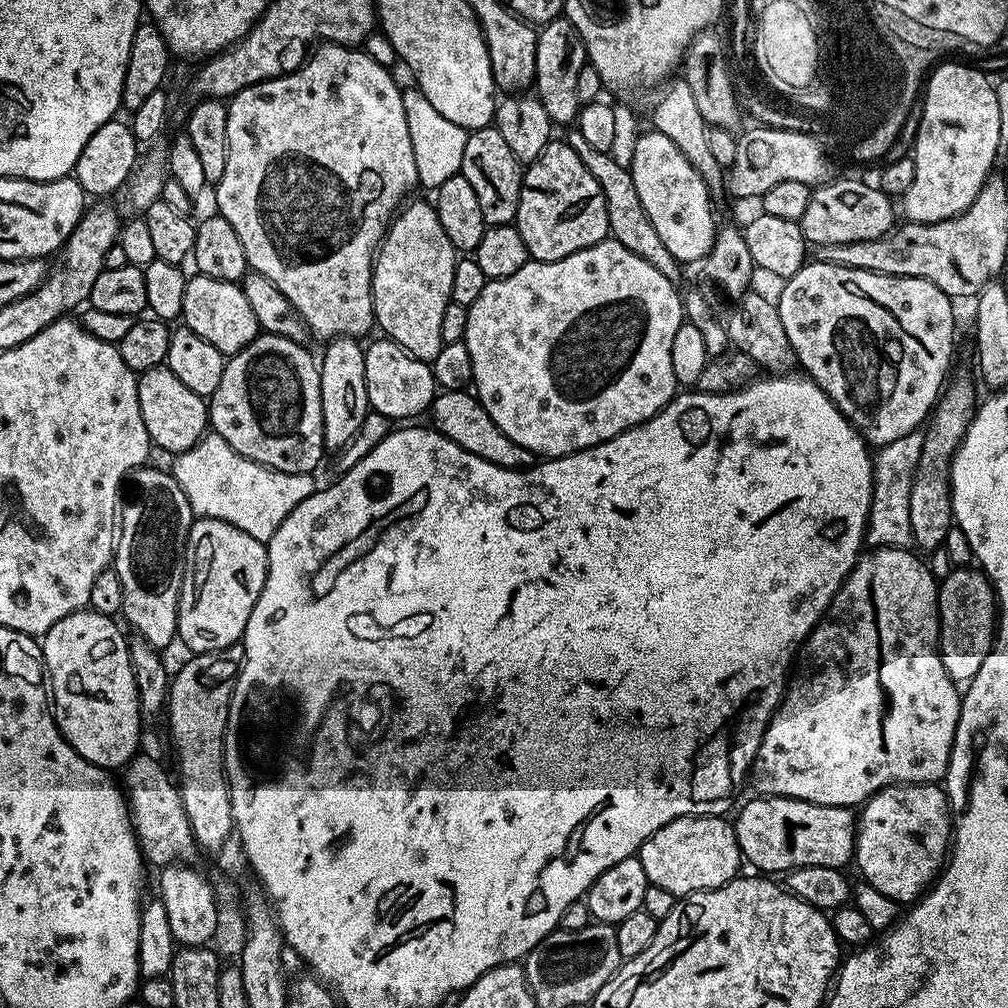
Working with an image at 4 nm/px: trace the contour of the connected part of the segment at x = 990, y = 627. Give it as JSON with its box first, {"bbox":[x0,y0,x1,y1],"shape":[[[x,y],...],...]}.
{"bbox":[938,566,996,686],"shape":[[[976,566],[953,567],[944,580],[938,584],[938,603],[940,605],[940,657],[942,666],[946,666],[946,674],[958,686],[967,685],[969,680],[978,674],[982,662],[986,662],[986,654],[990,654],[992,641],[996,639],[996,592],[992,589],[992,583]]]}

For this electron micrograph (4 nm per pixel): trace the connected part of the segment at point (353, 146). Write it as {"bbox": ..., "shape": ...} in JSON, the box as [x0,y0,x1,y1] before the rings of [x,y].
{"bbox":[214,42,418,342],"shape":[[[324,42],[317,48],[320,49],[309,58],[308,64],[302,65],[301,68],[299,65],[295,70],[282,76],[275,76],[272,80],[263,80],[257,84],[251,84],[249,88],[243,88],[237,96],[231,97],[231,99],[227,101],[228,117],[226,118],[226,142],[228,143],[228,161],[226,162],[226,170],[222,170],[222,178],[214,186],[214,192],[216,192],[215,211],[219,213],[219,215],[224,216],[226,222],[230,222],[230,226],[234,226],[234,231],[238,234],[238,239],[242,242],[242,250],[246,250],[249,269],[258,274],[266,274],[266,278],[270,278],[270,282],[274,282],[274,286],[278,286],[278,290],[282,290],[282,294],[286,294],[290,306],[294,306],[296,313],[304,319],[304,325],[308,327],[309,333],[311,333],[313,337],[321,336],[321,341],[327,342],[341,336],[364,338],[364,335],[366,335],[368,331],[373,331],[372,265],[375,261],[380,241],[384,239],[384,233],[388,231],[388,226],[392,222],[392,217],[396,215],[398,209],[405,203],[406,197],[404,197],[404,195],[406,195],[412,187],[415,189],[418,181],[416,179],[416,163],[414,162],[414,146],[410,142],[410,126],[406,126],[404,92],[402,88],[396,85],[395,78],[391,76],[393,73],[378,62],[374,62],[374,58],[370,58],[367,52],[356,46],[345,46],[343,44],[330,44]]]}

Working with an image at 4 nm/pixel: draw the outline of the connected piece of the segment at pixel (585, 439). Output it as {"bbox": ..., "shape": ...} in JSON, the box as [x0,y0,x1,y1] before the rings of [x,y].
{"bbox":[463,238,686,458],"shape":[[[605,238],[602,242],[578,250],[561,260],[529,259],[528,263],[522,266],[522,270],[514,270],[514,274],[501,280],[489,280],[482,294],[478,294],[476,301],[468,308],[463,339],[466,350],[470,350],[472,384],[476,399],[489,418],[500,427],[502,434],[506,434],[511,440],[518,442],[518,446],[530,450],[540,458],[569,456],[593,448],[595,444],[622,434],[627,428],[646,422],[651,416],[661,412],[678,392],[674,365],[670,363],[670,346],[674,343],[674,334],[678,334],[686,317],[684,301],[681,293],[676,293],[676,287],[673,281],[666,278],[666,274],[654,270],[650,262],[646,262],[638,254],[630,254],[626,246],[611,238]]]}

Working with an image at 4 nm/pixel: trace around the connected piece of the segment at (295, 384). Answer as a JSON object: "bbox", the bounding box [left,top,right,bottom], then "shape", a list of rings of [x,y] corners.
{"bbox":[208,332,326,474],"shape":[[[265,332],[253,338],[242,351],[227,357],[222,382],[218,382],[218,390],[214,390],[208,405],[211,431],[226,438],[238,454],[262,466],[290,474],[315,473],[320,459],[326,455],[326,449],[322,430],[320,369],[308,350],[305,345],[290,338]]]}

